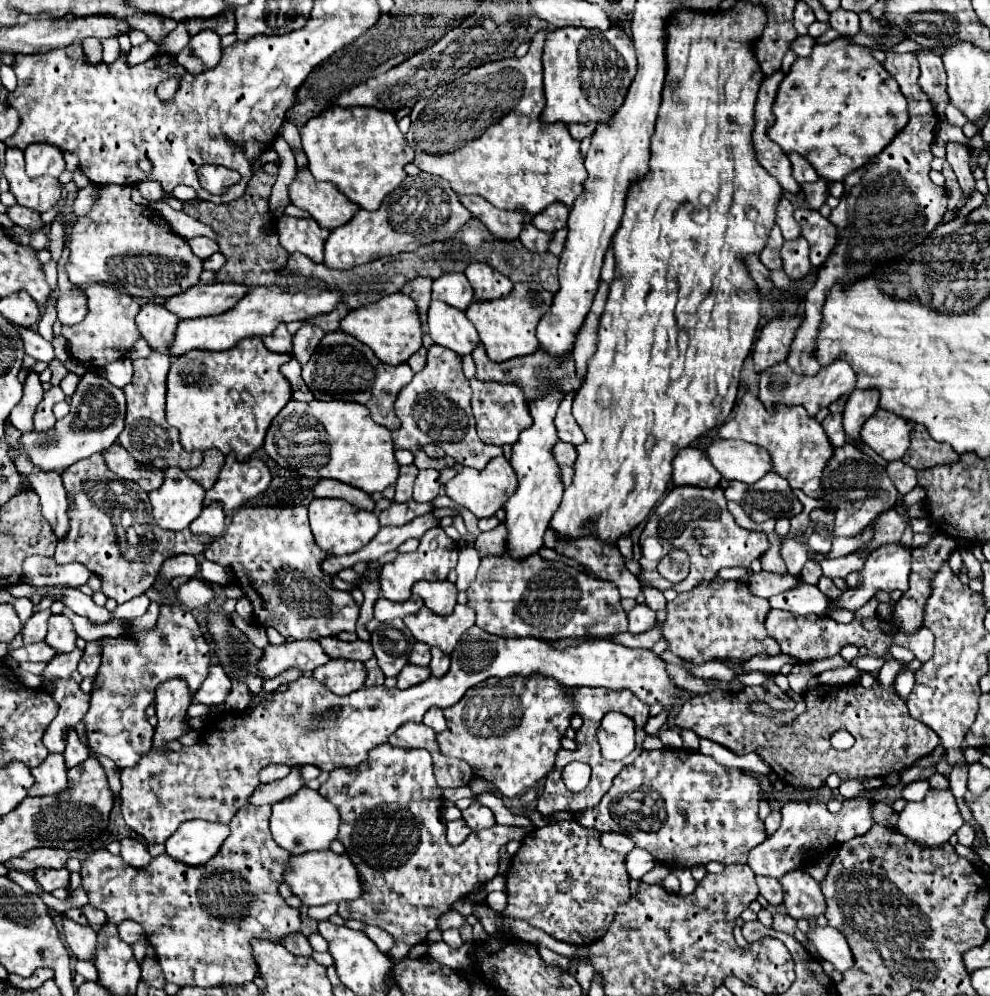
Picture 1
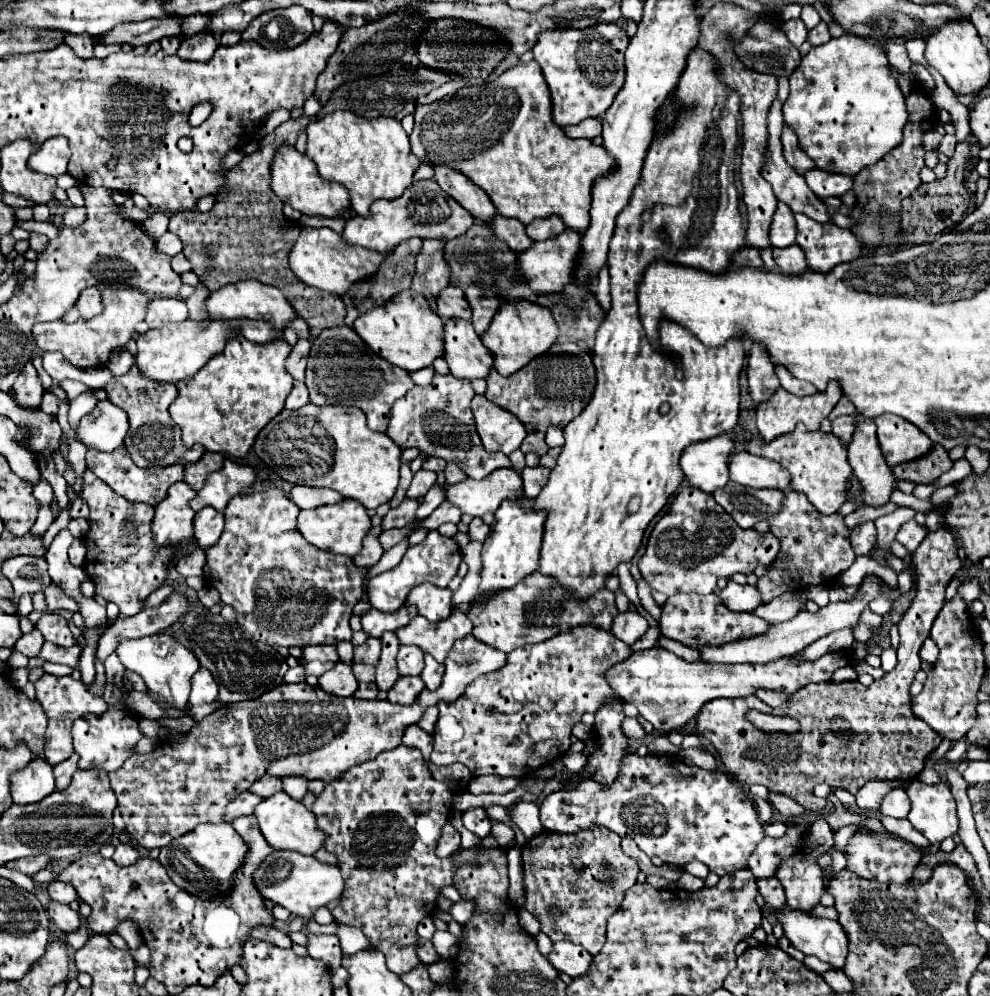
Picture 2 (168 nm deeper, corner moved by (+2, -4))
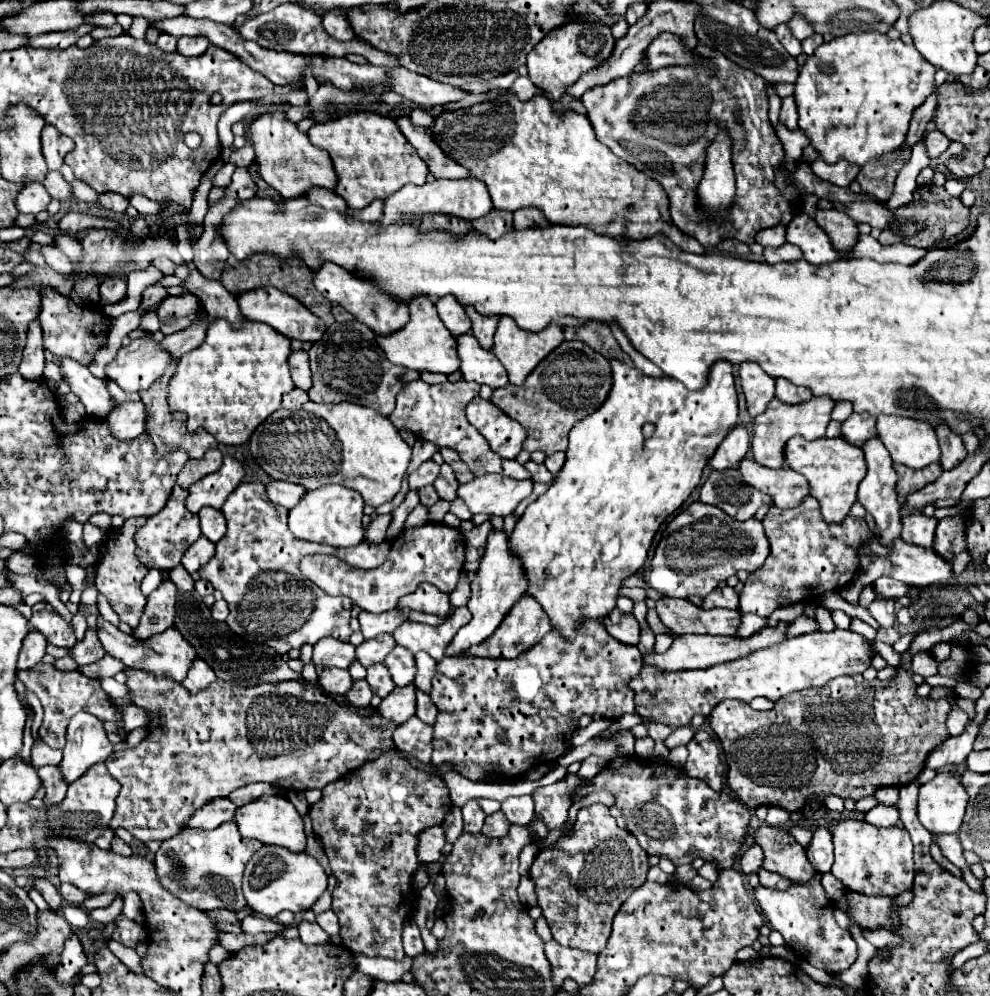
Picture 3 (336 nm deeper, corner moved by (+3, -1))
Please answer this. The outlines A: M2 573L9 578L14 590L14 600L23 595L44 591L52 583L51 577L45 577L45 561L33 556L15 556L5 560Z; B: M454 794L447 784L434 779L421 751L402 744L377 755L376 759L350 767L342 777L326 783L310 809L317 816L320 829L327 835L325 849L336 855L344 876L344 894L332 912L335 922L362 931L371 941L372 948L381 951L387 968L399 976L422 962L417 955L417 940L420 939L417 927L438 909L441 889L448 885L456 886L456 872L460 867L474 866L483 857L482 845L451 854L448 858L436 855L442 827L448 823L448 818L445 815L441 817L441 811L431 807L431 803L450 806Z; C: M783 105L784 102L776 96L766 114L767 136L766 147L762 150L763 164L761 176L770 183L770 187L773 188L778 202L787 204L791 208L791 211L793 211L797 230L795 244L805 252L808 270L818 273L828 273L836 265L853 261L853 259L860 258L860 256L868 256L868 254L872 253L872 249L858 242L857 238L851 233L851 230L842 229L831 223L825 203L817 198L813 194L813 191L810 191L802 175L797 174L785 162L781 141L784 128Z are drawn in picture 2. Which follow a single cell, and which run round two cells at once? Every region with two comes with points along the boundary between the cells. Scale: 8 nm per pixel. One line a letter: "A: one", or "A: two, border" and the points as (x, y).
A: one
B: one
C: two, border (794, 214), (802, 212), (820, 222), (830, 221)

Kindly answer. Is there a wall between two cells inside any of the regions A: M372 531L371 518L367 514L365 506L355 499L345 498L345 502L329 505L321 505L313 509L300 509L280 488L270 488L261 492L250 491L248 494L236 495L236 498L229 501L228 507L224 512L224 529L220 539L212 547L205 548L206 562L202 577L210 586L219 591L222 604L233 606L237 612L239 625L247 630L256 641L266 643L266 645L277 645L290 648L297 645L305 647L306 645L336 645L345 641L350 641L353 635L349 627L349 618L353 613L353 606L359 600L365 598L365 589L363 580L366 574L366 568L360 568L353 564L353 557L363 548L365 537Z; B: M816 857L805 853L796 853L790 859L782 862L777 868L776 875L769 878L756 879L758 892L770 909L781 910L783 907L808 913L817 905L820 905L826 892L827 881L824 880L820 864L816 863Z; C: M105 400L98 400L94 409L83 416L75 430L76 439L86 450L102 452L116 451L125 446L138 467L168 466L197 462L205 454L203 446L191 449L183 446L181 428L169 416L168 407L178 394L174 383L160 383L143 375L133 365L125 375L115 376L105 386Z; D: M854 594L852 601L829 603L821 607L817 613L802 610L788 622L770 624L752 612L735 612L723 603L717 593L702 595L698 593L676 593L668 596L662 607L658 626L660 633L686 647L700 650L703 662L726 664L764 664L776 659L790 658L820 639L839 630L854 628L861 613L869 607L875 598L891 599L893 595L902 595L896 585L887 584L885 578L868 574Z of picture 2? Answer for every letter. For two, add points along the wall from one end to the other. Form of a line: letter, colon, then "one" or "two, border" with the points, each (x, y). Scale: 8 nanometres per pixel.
A: two, border (302, 510), (297, 515), (296, 527), (309, 542), (323, 550), (352, 558)
B: two, border (774, 877), (782, 886), (786, 905)
C: two, border (107, 398), (116, 404), (127, 416), (129, 425), (124, 435), (124, 445)
D: two, border (770, 624), (762, 634), (739, 638), (721, 646), (704, 646), (700, 650)

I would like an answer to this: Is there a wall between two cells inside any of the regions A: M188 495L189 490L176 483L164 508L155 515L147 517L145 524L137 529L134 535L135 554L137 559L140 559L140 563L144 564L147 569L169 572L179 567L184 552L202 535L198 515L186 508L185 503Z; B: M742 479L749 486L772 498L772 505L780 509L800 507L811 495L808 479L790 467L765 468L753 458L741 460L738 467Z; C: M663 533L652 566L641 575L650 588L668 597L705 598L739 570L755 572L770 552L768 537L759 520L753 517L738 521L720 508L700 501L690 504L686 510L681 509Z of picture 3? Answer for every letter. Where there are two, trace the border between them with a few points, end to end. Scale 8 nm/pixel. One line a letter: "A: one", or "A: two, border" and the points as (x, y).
A: one
B: one
C: one

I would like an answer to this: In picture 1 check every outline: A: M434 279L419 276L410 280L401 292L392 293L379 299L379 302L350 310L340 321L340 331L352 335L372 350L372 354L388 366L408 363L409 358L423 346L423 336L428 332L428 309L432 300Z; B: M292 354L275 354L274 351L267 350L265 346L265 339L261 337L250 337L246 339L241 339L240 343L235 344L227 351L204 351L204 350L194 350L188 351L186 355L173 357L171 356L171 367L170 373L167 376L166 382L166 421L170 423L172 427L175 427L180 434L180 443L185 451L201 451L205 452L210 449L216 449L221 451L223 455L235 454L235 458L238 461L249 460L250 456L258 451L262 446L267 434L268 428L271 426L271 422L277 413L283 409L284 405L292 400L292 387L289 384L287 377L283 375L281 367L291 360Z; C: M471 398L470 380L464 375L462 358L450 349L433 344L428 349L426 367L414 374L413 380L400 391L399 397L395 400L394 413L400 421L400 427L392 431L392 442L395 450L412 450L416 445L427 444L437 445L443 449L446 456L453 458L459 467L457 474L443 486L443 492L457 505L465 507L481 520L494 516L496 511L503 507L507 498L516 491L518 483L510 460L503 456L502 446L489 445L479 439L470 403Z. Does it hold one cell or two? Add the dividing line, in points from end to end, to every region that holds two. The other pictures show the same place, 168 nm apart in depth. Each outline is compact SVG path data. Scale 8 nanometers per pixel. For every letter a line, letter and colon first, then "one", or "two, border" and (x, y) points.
A: two, border (399, 292), (406, 294), (416, 305), (421, 328), (424, 332)
B: one
C: two, border (502, 456), (495, 456), (481, 469), (464, 465), (459, 467)

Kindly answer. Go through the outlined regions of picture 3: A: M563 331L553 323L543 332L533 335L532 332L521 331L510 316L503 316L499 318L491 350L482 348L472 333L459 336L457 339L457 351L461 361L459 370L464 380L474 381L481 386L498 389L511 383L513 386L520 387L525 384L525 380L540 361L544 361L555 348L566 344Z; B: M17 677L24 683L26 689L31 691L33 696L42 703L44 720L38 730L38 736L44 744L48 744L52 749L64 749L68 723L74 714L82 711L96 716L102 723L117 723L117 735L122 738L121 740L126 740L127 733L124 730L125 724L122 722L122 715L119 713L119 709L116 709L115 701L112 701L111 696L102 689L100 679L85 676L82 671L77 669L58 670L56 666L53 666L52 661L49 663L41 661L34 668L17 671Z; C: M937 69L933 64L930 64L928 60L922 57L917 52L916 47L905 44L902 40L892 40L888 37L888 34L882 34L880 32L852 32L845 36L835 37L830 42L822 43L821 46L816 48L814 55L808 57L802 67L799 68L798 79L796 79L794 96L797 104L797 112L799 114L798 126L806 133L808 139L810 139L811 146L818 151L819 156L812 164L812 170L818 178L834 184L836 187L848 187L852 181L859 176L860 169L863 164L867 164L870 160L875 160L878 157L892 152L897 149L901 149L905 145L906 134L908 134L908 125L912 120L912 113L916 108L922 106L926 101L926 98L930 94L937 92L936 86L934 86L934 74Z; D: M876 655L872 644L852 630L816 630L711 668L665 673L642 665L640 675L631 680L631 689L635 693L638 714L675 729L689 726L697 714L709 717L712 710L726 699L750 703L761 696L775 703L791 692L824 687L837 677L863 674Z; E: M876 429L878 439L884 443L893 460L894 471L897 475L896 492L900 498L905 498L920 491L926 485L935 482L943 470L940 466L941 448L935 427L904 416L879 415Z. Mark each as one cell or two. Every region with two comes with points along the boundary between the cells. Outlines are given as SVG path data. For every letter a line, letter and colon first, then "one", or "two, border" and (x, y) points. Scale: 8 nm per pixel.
A: two, border (490, 351), (507, 372), (509, 382)
B: one
C: two, border (820, 157), (826, 162), (834, 162), (840, 158), (847, 159), (860, 167)
D: one
E: two, border (938, 462), (933, 461), (919, 469), (913, 469), (899, 462), (893, 463)

